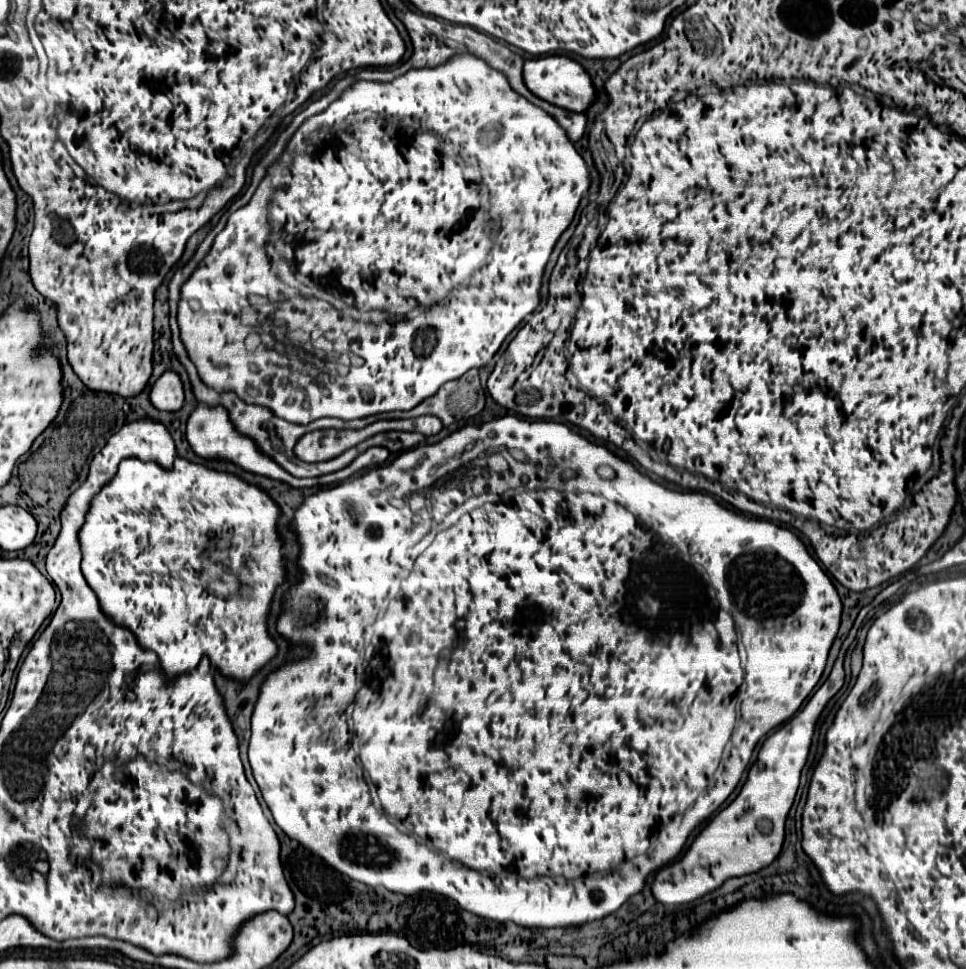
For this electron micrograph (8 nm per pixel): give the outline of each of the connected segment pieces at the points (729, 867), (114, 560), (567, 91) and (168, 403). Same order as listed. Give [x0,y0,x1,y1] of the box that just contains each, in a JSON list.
[[651,576,904,905],[81,457,287,681],[523,55,597,113],[151,371,183,411]]

